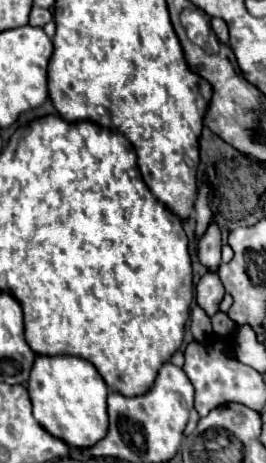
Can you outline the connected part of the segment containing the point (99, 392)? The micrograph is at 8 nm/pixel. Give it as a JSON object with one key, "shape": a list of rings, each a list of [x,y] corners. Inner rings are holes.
{"shape":[[[36,355],[28,379],[28,391],[34,405],[34,419],[54,437],[74,447],[90,447],[108,431],[106,395],[108,387],[96,367],[74,355]]]}

